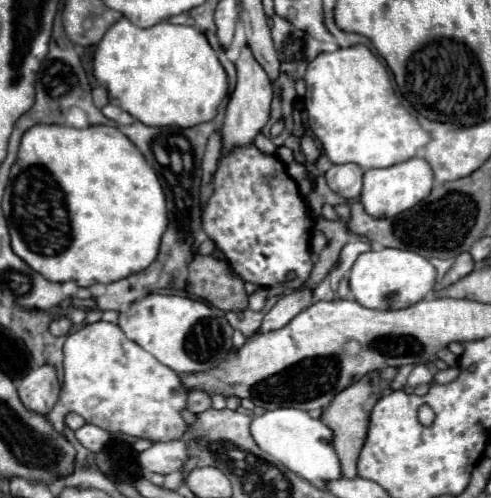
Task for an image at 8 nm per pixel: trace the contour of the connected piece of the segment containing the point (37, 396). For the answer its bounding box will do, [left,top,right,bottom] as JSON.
[17,365,61,413]

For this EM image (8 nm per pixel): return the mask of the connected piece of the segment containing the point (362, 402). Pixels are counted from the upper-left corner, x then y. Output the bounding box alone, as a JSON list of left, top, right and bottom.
[323,373,391,479]

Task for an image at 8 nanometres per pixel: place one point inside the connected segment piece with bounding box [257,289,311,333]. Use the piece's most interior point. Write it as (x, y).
(288, 306)

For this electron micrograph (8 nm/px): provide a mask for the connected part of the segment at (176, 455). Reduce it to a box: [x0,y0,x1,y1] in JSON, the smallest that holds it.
[139,439,187,473]

